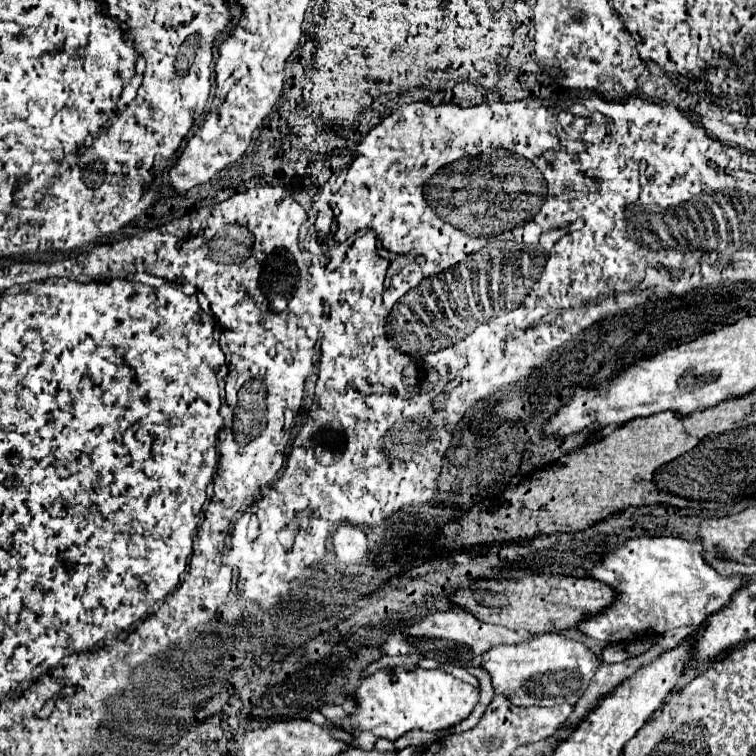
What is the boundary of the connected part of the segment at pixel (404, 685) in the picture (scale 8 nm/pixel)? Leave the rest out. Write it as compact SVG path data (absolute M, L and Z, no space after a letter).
M380 669L376 675L362 679L360 687L356 689L356 699L358 699L356 711L346 721L336 725L354 735L354 743L352 743L354 747L374 749L378 737L386 737L394 741L410 729L438 731L438 729L454 727L474 711L480 699L480 689L460 679L454 679L454 675L444 673L440 669L436 671Z

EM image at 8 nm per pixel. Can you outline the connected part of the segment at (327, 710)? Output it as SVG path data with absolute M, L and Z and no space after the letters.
M324 705L320 707L320 712L331 721L337 721L347 716L346 712L341 706L337 705Z

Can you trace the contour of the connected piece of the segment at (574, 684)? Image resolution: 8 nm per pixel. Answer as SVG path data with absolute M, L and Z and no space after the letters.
M546 633L532 637L528 643L500 645L484 653L482 667L490 673L494 691L506 695L512 703L530 707L554 707L554 705L576 705L584 695L584 683L592 679L600 667L600 659L584 643L570 641L558 633Z

